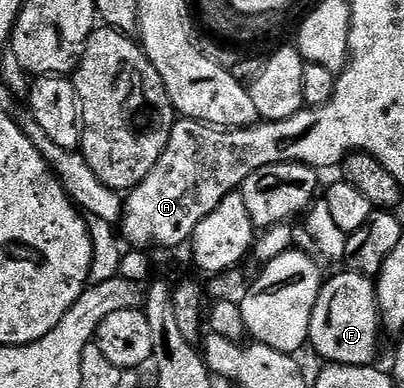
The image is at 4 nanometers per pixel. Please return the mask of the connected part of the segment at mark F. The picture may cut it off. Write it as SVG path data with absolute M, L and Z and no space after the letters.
M343 270L323 283L312 310L309 347L315 348L326 364L364 366L374 364L378 356L378 339L384 336L382 315L378 309L378 289L375 281L358 272Z

